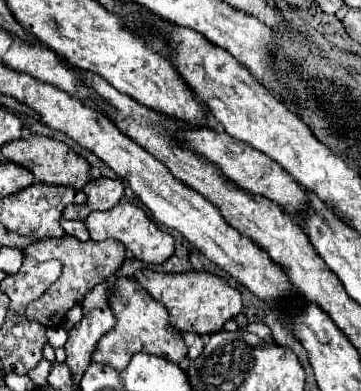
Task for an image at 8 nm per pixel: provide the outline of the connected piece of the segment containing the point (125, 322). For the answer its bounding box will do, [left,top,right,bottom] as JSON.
[92,278,186,370]

